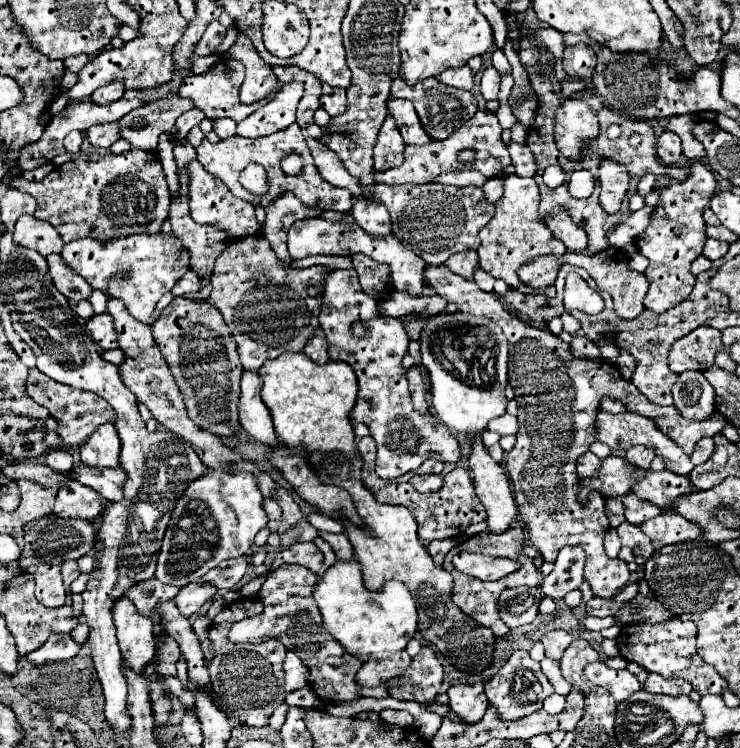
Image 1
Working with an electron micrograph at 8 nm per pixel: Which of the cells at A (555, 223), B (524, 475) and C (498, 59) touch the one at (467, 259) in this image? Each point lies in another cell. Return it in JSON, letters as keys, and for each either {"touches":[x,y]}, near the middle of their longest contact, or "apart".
{"A":"apart","B":{"touches":[456,274]},"C":"apart"}

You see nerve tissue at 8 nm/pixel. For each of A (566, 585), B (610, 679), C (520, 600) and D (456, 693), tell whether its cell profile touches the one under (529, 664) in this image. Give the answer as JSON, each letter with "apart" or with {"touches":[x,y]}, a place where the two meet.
{"A":"apart","B":"apart","C":"apart","D":{"touches":[485,694]}}

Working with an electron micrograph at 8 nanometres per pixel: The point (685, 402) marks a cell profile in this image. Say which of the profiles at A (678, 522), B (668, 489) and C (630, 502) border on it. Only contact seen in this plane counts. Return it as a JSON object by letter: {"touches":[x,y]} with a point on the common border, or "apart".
{"A":"apart","B":"apart","C":"apart"}

